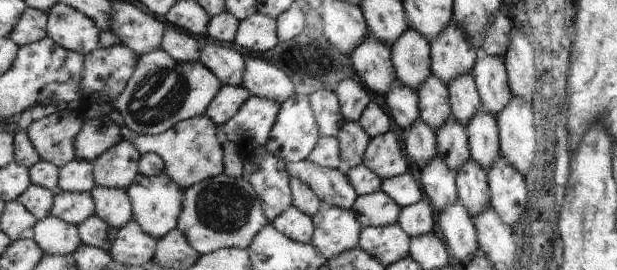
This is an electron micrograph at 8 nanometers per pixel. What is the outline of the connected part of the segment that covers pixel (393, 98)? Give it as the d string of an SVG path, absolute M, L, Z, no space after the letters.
M399 79L386 96L386 102L399 133L403 134L407 128L417 125L423 116L420 113L419 94L416 90L409 89L408 85L403 85Z

